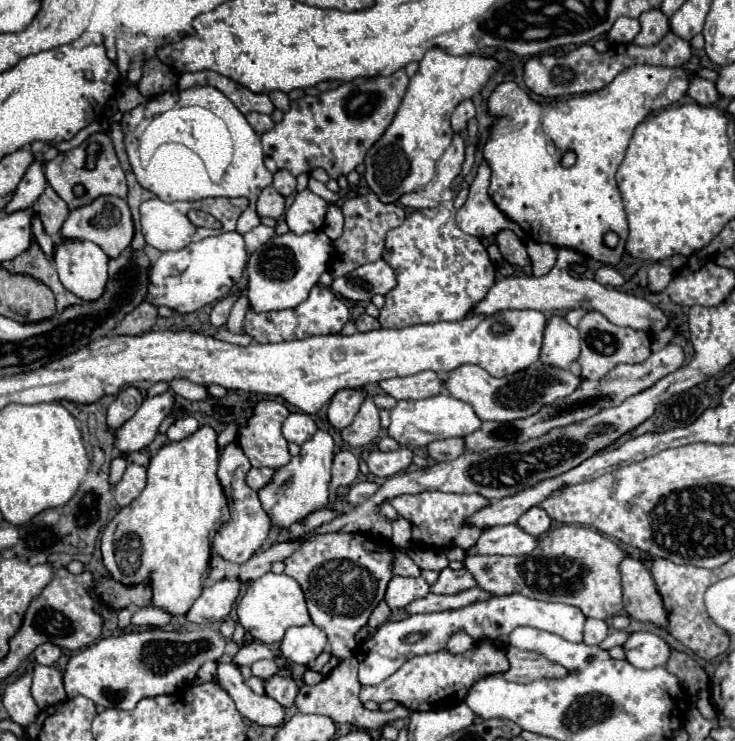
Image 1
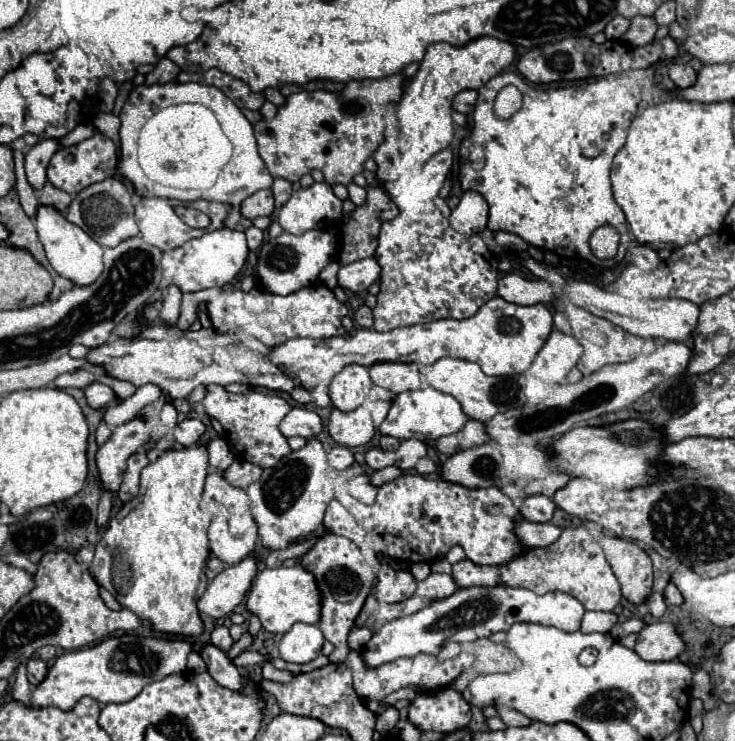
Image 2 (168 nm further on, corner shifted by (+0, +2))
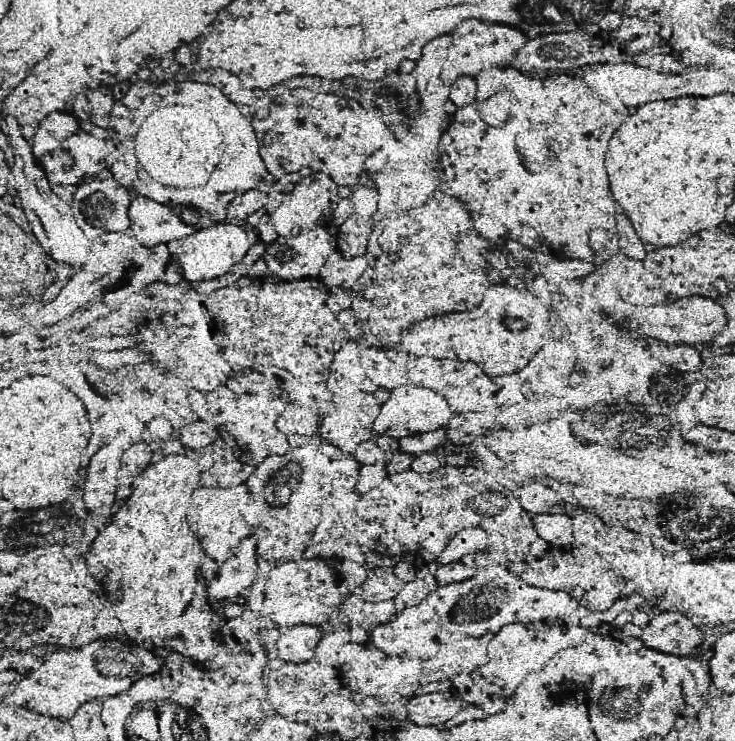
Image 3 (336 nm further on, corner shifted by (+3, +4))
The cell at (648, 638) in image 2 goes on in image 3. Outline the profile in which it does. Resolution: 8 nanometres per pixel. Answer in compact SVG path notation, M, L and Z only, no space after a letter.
M661 613L641 631L641 641L655 651L669 655L687 655L702 645L704 634L699 627L679 613Z

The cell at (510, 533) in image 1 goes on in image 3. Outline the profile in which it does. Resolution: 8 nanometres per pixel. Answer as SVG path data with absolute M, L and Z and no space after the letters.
M539 513L533 525L549 545L567 545L571 541L571 519L563 513Z

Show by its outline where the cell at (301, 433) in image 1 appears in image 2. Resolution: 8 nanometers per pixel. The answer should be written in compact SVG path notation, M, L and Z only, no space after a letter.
M294 407L280 423L280 431L284 437L304 437L312 439L322 431L322 419L318 413L304 409L304 407Z

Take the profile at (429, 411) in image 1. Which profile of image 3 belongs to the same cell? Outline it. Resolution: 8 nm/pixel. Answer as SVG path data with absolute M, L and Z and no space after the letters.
M403 385L403 387L397 387L397 389L391 391L391 397L381 407L381 411L379 411L379 415L377 415L375 423L373 423L371 433L375 437L387 435L387 437L393 437L393 439L403 439L403 437L407 437L407 431L413 433L413 435L435 431L437 427L447 425L451 415L453 413L449 411L449 405L435 391L429 391L425 387Z

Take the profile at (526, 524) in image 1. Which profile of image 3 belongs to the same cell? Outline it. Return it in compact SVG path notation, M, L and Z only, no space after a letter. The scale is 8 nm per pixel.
M531 481L517 491L517 499L525 511L543 513L549 511L551 505L557 501L557 493L545 487L543 481Z

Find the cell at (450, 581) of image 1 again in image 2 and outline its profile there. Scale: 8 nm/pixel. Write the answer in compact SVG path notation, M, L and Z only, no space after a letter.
M430 573L424 581L418 583L414 595L426 599L426 601L436 601L436 599L444 599L448 595L452 595L456 591L456 583L452 581L450 575L444 573Z

